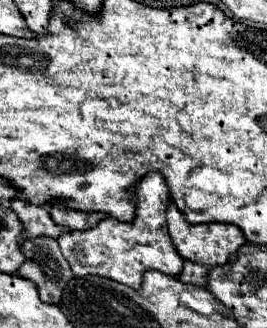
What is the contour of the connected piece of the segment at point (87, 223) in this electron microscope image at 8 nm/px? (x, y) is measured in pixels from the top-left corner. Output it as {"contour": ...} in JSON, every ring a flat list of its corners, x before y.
{"contour":[[62,203,52,205,50,209,52,219,58,225,68,227,70,231,88,231,94,225,98,225,98,221,106,219,106,213,82,213,82,211,70,211,70,209,62,209]]}

